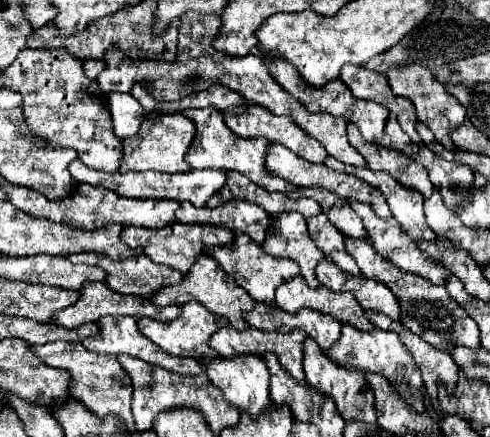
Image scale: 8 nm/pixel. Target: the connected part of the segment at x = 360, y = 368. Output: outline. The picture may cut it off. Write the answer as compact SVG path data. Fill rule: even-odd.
M344 324L340 340L326 352L326 356L330 356L330 360L338 362L342 368L348 368L348 370L356 370L356 372L364 372L364 374L366 372L378 372L378 374L384 374L388 380L394 378L392 384L398 390L398 394L402 394L402 398L414 410L424 412L424 402L420 398L416 398L416 394L424 396L424 392L426 392L422 374L418 372L414 358L410 356L410 352L406 352L404 344L400 342L400 338L394 332L386 332L380 328L374 328L372 332L362 332L358 328L352 328L350 324ZM410 380L414 380L412 386L410 386Z

